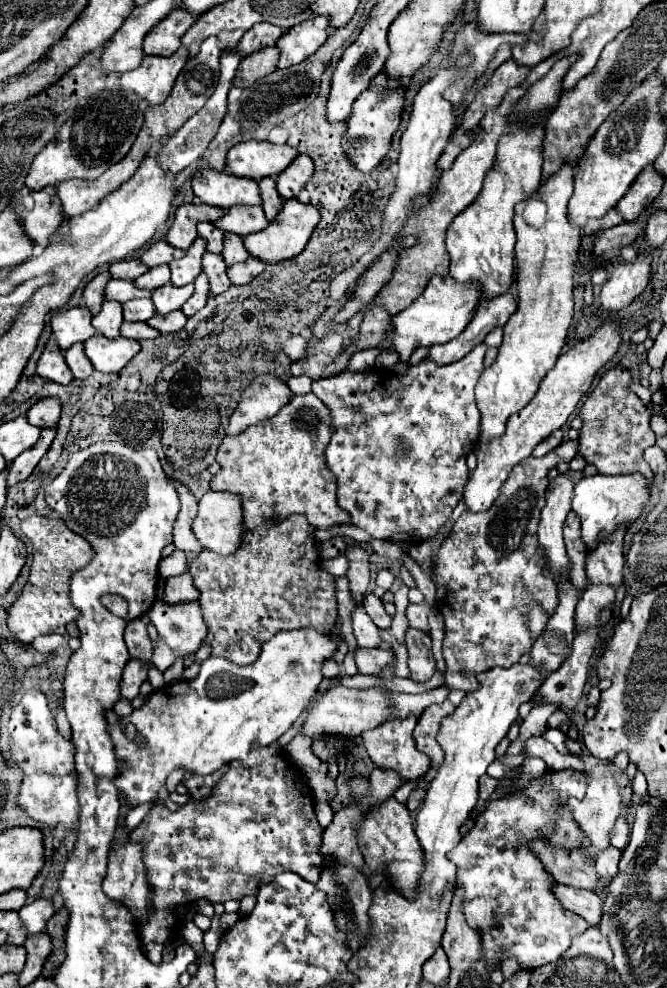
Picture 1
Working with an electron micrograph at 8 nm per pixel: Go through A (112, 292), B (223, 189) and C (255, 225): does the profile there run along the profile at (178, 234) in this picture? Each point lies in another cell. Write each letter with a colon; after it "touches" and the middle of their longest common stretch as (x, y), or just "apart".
A: apart
B: touches (211, 204)
C: touches (220, 217)

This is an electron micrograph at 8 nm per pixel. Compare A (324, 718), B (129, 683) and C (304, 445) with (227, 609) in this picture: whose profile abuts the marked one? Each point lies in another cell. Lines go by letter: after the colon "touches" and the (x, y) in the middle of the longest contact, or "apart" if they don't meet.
A: apart
B: apart
C: touches (282, 519)

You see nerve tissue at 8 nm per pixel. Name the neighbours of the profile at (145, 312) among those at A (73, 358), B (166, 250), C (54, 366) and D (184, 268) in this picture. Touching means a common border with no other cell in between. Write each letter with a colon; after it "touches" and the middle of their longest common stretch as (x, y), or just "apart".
A: apart
B: apart
C: apart
D: apart

